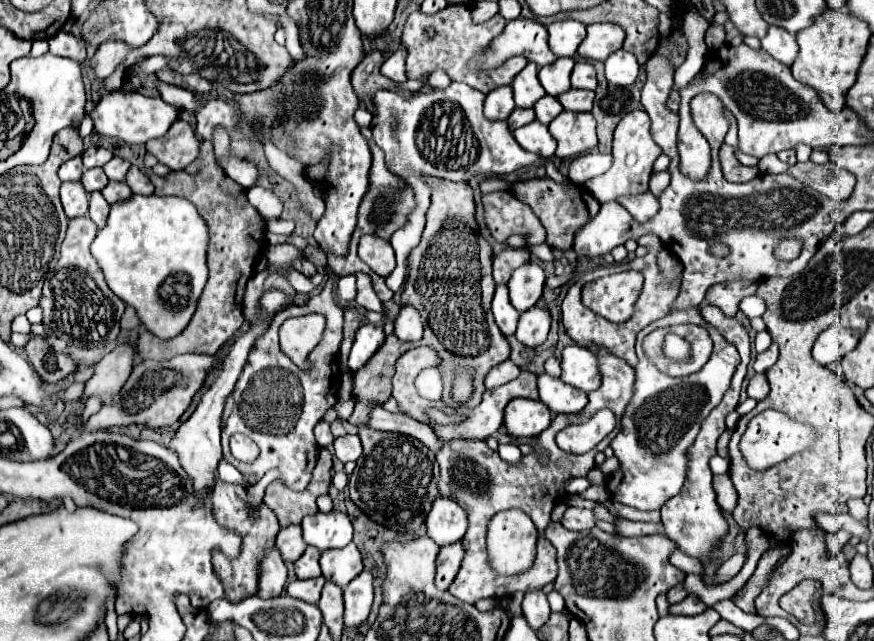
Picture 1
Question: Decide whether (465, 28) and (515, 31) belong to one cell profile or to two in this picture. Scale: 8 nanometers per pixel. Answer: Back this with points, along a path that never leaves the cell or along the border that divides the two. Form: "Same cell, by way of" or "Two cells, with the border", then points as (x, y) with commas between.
Two cells, with the border (508, 22), (505, 29), (503, 29), (503, 33), (494, 36), (486, 52), (473, 57), (473, 60), (470, 62), (472, 68)

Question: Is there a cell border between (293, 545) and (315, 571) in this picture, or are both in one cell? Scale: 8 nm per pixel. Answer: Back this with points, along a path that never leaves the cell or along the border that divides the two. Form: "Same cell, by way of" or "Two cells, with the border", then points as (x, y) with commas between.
Two cells, with the border (293, 563), (297, 561), (297, 559), (301, 557), (301, 555), (303, 555), (305, 549), (308, 546)

